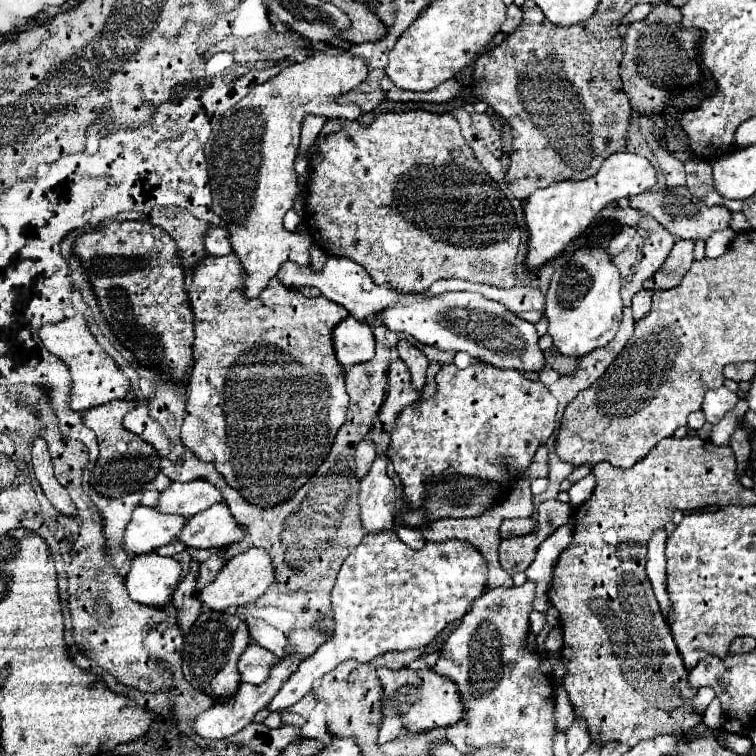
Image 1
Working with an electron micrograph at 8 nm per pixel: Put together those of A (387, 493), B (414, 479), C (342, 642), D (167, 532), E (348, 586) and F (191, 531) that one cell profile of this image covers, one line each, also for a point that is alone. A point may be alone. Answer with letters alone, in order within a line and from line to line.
A
B
C E
D
F

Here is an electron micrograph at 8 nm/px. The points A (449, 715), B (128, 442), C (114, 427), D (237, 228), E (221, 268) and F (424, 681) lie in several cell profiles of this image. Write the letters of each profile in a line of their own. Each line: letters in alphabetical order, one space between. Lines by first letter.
A F
B C
D
E

